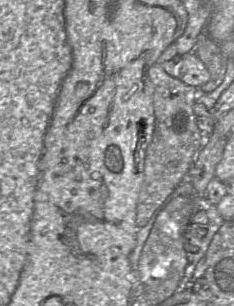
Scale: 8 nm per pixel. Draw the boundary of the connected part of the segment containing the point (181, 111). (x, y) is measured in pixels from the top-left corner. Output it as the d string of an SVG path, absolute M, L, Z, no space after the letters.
M173 43L149 69L149 78L153 83L155 128L145 156L144 179L136 209L137 228L144 227L182 180L188 177L188 172L205 145L206 135L199 129L194 115L199 89L169 75L164 68L163 63L176 57L179 55L176 44Z

